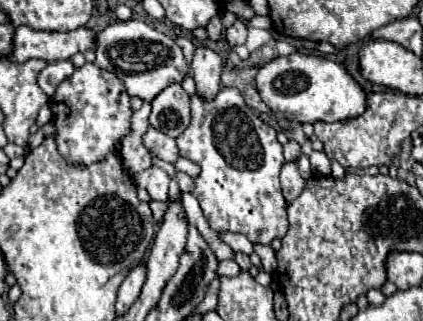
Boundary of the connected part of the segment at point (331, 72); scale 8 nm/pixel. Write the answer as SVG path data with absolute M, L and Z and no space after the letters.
M292 53L272 59L256 73L256 89L270 111L284 115L288 121L332 123L358 117L366 109L366 93L352 75L342 65L318 55Z

